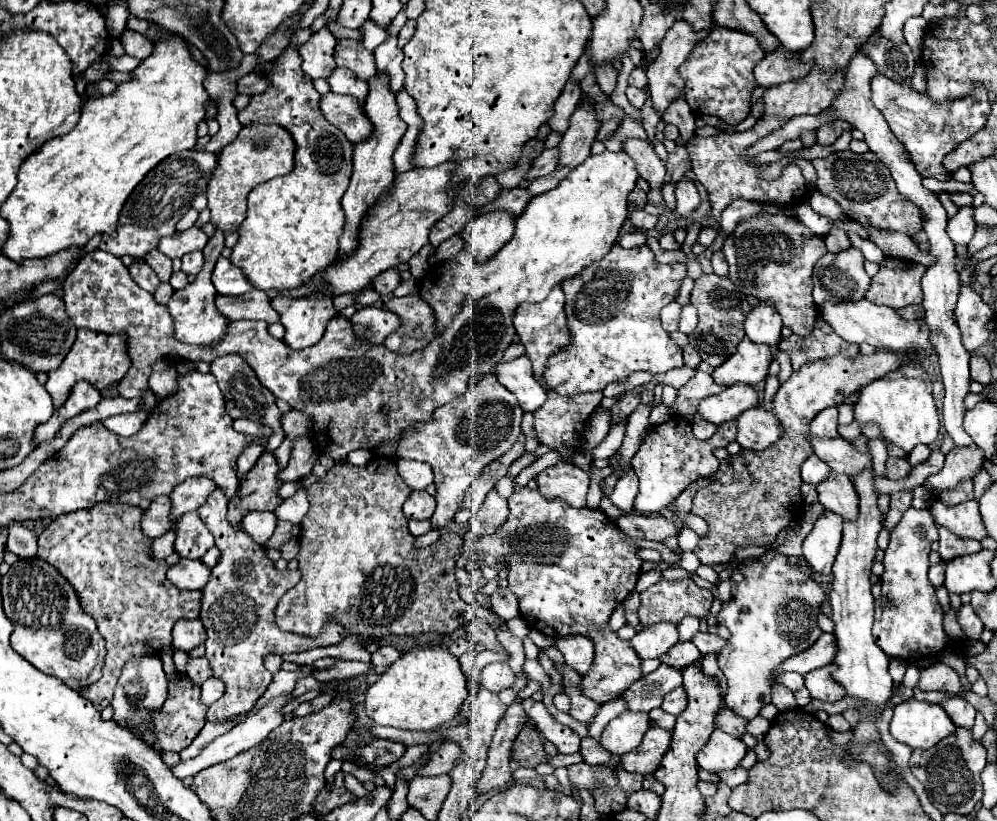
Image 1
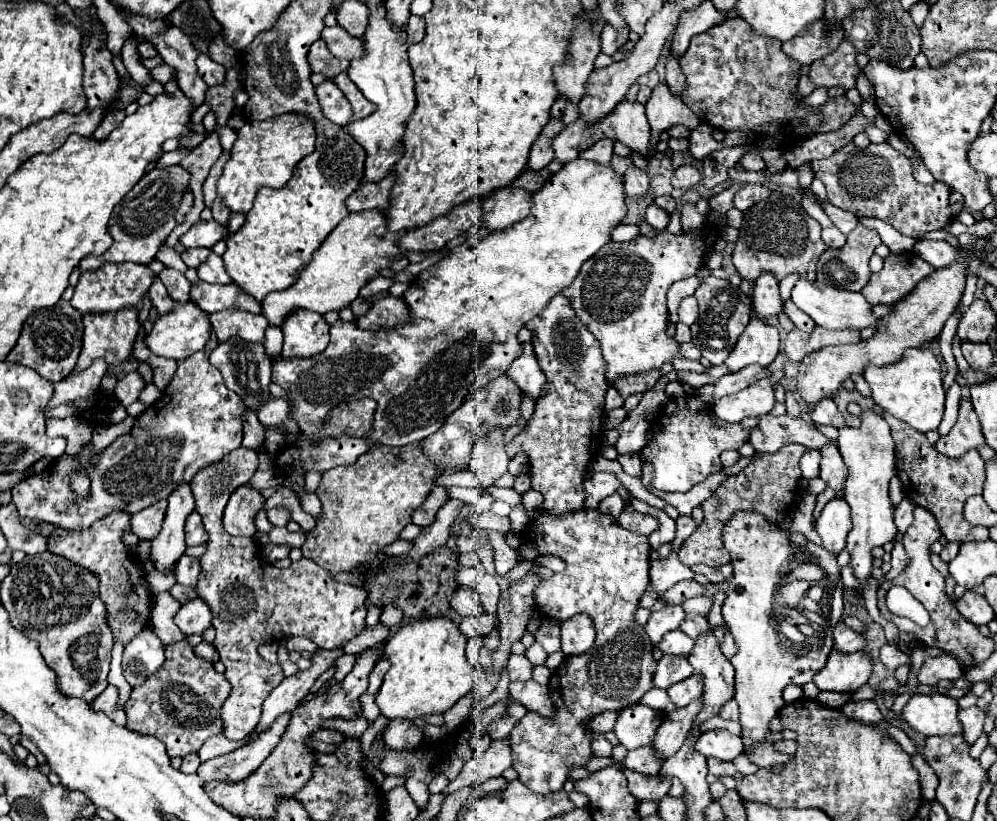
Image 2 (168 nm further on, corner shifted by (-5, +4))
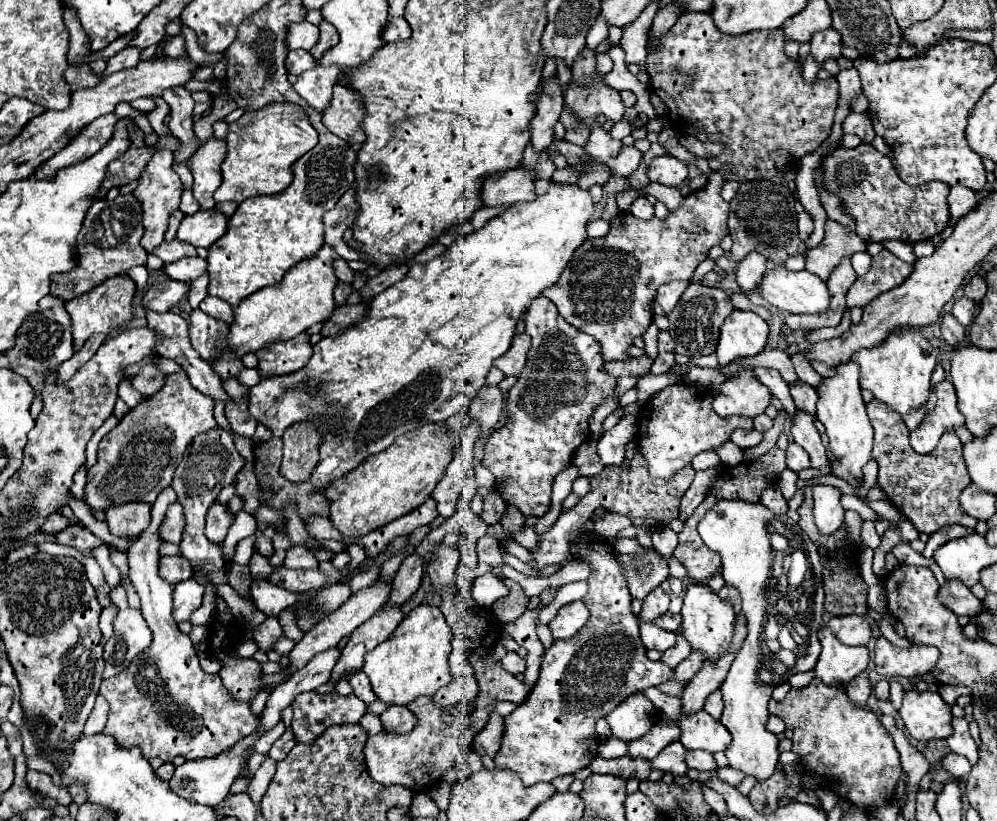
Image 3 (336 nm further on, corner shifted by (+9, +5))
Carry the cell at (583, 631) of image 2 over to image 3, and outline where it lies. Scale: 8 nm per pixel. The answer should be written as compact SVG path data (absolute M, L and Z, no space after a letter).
M571 601L563 605L553 621L549 623L551 633L555 639L571 639L585 623L587 623L589 611L585 609L583 601Z

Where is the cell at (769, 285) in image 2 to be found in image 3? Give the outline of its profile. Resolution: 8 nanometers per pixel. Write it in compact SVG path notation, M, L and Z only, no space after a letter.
M751 251L743 261L739 261L735 271L739 287L745 291L755 289L765 273L765 265L767 265L767 257L759 251Z

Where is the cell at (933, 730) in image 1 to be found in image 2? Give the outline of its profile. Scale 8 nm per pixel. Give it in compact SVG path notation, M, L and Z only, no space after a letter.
M915 694L905 704L901 718L923 736L953 736L963 732L957 710L957 700L945 694Z

